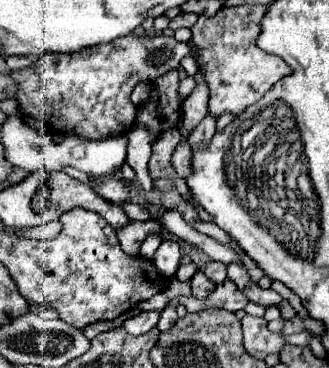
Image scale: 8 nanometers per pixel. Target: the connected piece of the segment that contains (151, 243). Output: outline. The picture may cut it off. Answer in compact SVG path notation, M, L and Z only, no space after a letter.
M149 235L140 248L140 256L147 259L152 259L161 242L162 238L160 235Z

